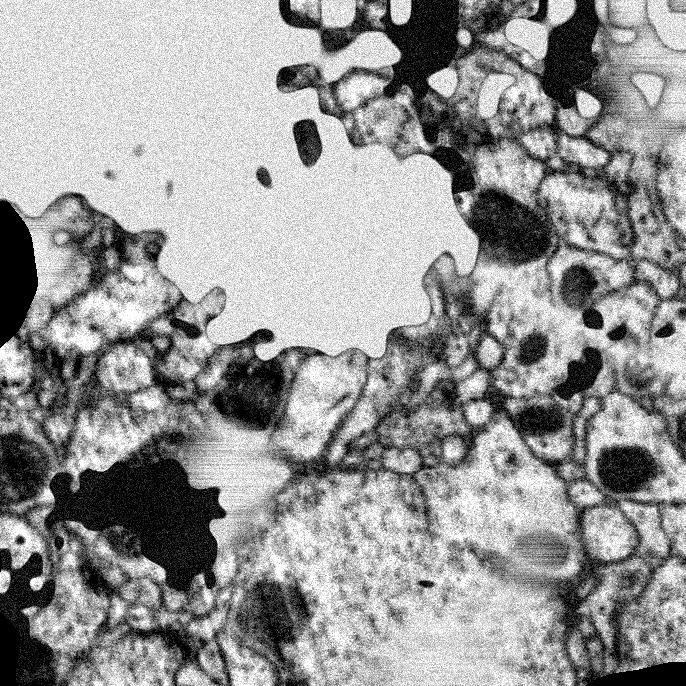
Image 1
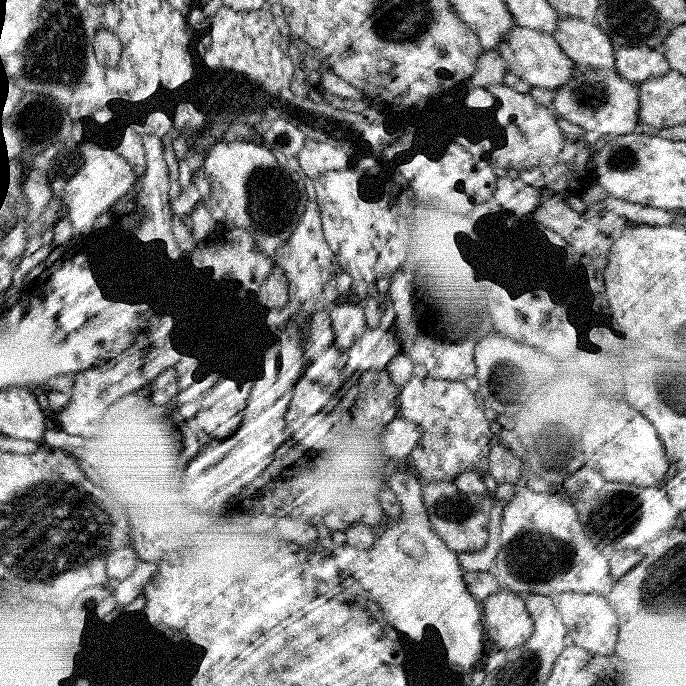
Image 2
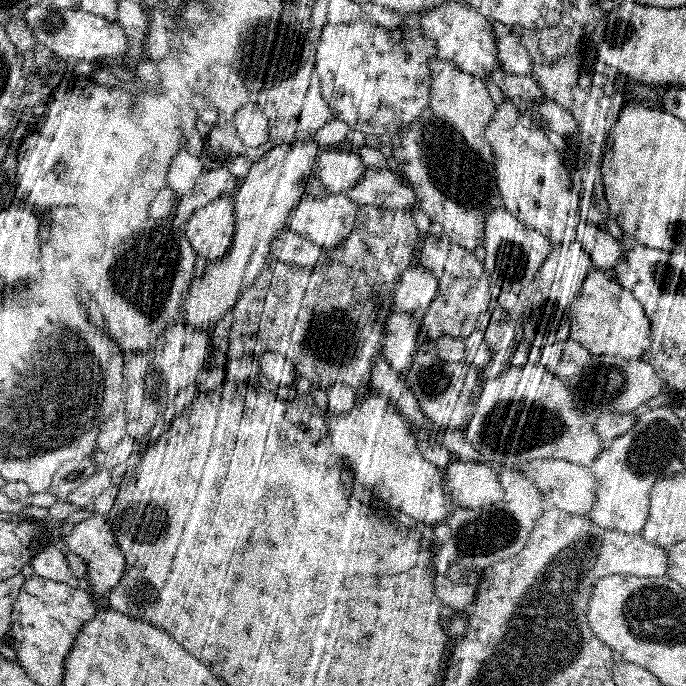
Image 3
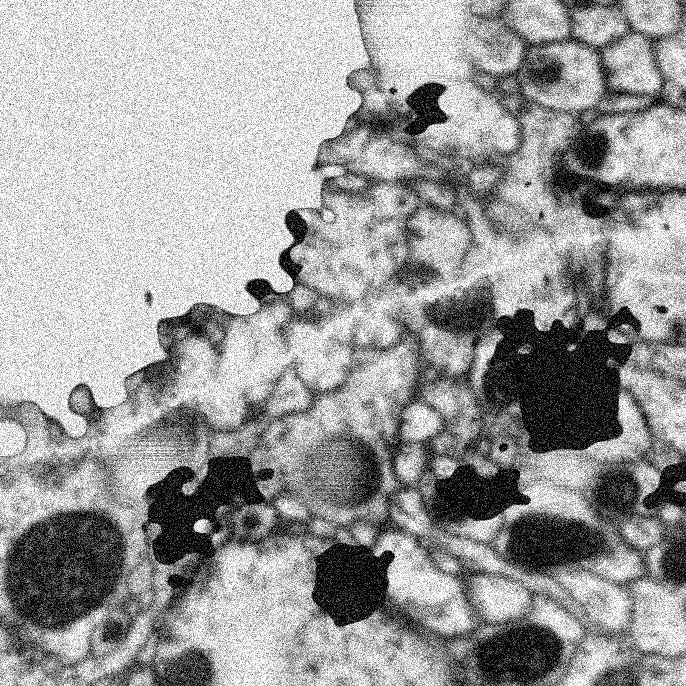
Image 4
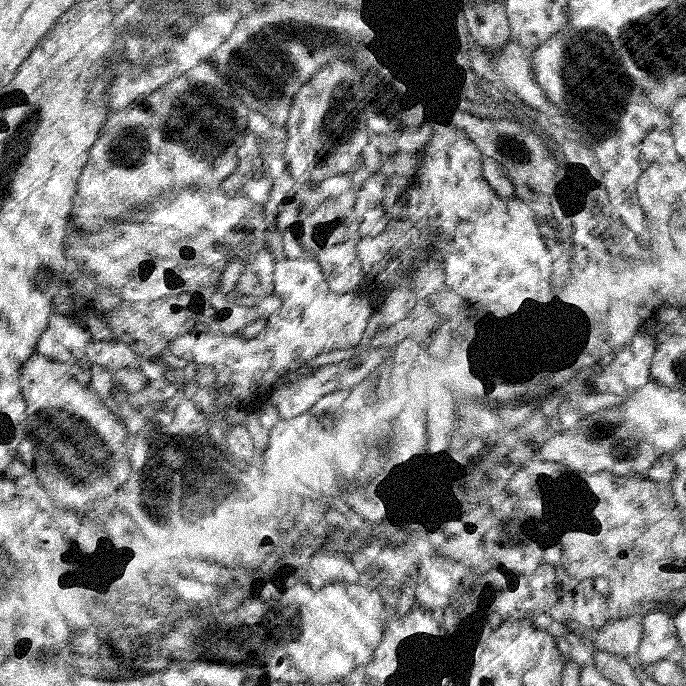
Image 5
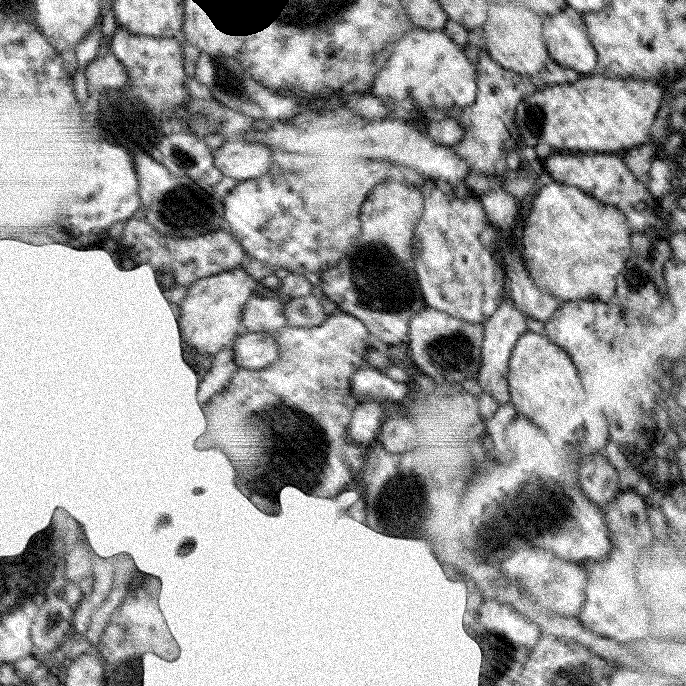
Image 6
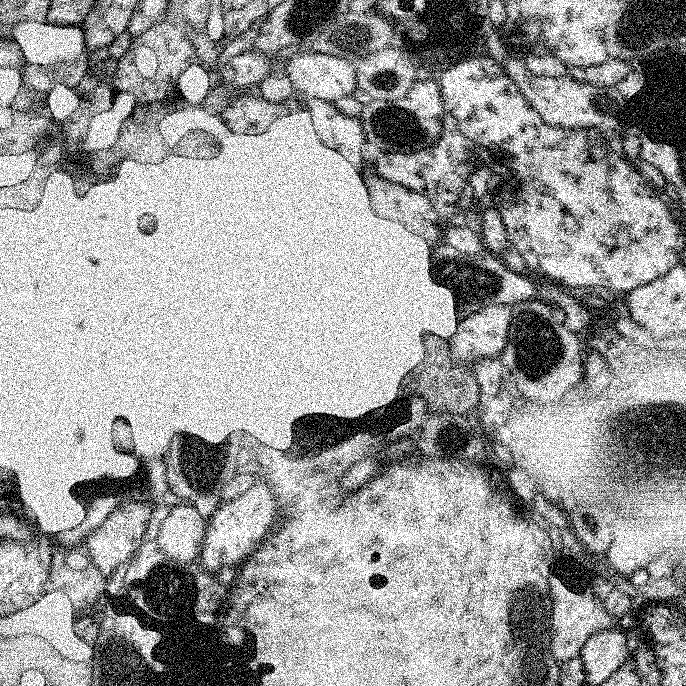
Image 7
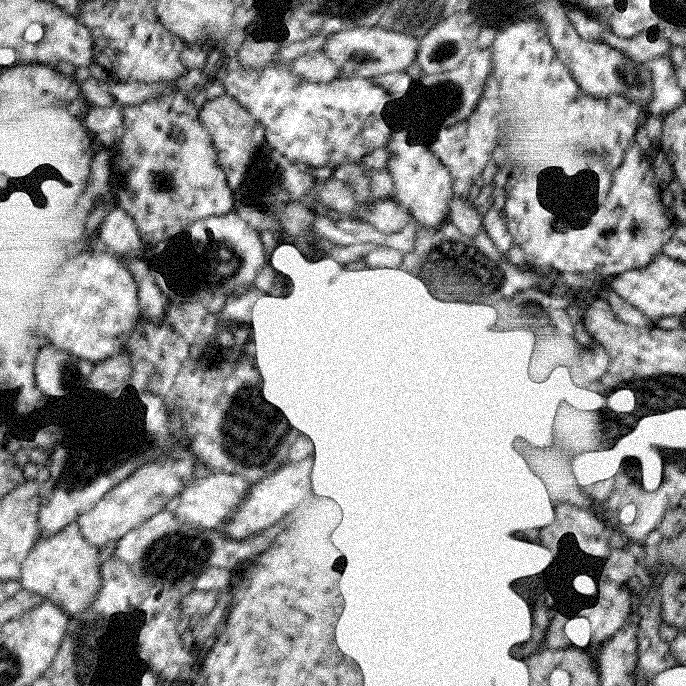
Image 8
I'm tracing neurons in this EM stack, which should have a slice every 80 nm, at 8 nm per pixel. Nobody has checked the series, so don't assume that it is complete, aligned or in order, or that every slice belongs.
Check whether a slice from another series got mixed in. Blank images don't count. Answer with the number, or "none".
5

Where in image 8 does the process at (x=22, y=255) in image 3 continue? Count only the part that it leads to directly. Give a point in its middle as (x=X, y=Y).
(x=661, y=290)

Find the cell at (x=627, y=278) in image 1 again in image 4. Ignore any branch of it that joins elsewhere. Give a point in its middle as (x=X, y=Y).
(x=506, y=379)

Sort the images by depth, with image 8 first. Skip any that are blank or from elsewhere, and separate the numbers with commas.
8, 7, 6, 4, 3, 2, 1

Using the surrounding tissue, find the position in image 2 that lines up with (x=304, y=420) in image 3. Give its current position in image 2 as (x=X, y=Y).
(x=323, y=565)

